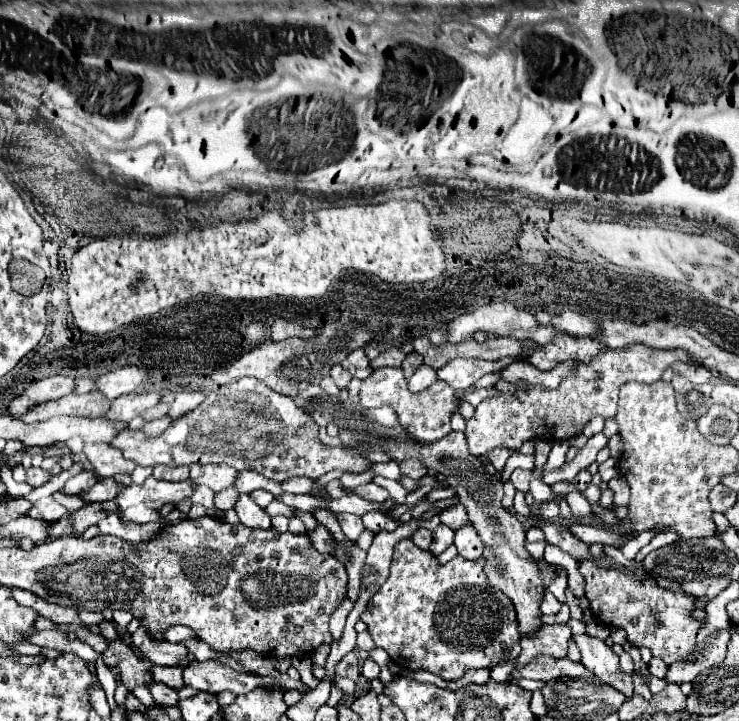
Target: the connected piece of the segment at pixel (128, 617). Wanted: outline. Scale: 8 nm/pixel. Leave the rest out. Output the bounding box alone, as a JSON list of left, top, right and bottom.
[114,609,132,629]

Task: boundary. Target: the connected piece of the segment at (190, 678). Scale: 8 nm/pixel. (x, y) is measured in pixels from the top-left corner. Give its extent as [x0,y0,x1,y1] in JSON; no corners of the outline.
[184,661,262,695]

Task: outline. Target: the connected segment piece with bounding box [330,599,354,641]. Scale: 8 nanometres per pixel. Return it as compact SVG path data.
M344 599L342 605L336 609L336 613L332 613L332 617L330 617L330 633L332 633L334 641L340 641L344 625L346 625L346 617L352 611L352 607L354 607L354 603L350 599Z

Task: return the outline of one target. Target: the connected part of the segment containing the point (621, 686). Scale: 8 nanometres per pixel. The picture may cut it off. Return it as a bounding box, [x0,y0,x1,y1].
[570,633,634,697]

